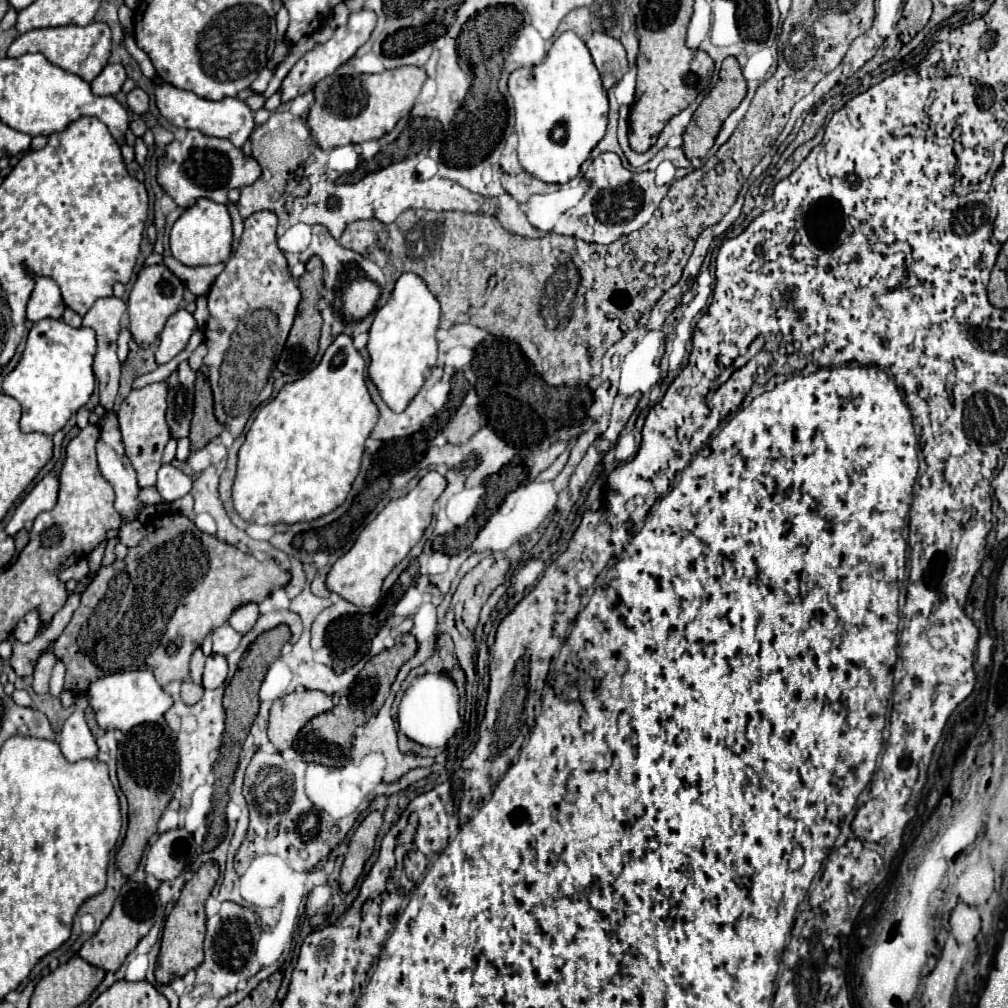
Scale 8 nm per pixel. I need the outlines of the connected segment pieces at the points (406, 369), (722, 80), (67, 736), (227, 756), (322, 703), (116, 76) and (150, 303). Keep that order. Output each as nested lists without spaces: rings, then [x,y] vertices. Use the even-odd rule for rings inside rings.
[[[403,273],[393,289],[391,299],[377,311],[369,329],[367,351],[371,357],[369,377],[377,385],[383,401],[393,411],[403,411],[417,395],[425,379],[431,375],[431,365],[437,359],[437,327],[441,305],[427,283],[415,273]]]
[[[727,57],[723,61],[723,67],[721,67],[721,73],[719,73],[717,85],[701,101],[701,105],[693,113],[693,119],[691,119],[691,123],[689,123],[689,127],[687,127],[685,135],[683,135],[683,153],[685,153],[687,159],[693,159],[693,157],[703,159],[707,155],[707,151],[715,143],[715,137],[717,137],[723,121],[729,117],[729,113],[733,109],[739,107],[739,103],[745,99],[745,93],[747,93],[747,85],[745,85],[745,77],[741,73],[741,67],[739,67],[739,63],[737,63],[735,57]]]
[[[77,699],[77,707],[73,711],[73,715],[65,721],[63,729],[57,733],[55,741],[59,743],[63,755],[75,763],[81,759],[89,759],[97,755],[97,743],[93,733],[89,731],[85,717],[83,717],[83,709],[87,707],[85,699]]]
[[[279,625],[275,629],[269,629],[265,633],[261,633],[253,643],[251,647],[247,649],[245,657],[241,659],[239,663],[239,673],[233,675],[233,679],[229,681],[227,689],[225,689],[225,697],[223,697],[223,705],[225,705],[225,713],[227,713],[227,719],[225,719],[225,741],[237,741],[237,743],[229,743],[229,745],[223,745],[221,749],[221,757],[219,761],[237,761],[237,755],[239,755],[239,743],[245,741],[247,733],[249,733],[249,727],[257,715],[257,709],[259,709],[259,699],[257,699],[257,691],[259,691],[259,685],[271,665],[271,655],[273,655],[273,661],[279,657],[281,653],[281,647],[289,641],[291,633],[289,633],[289,627],[287,625]]]
[[[297,689],[277,699],[269,715],[269,741],[275,745],[277,751],[291,747],[299,729],[309,719],[329,709],[333,709],[333,701],[323,691]]]
[[[107,65],[93,81],[91,81],[91,91],[95,95],[115,95],[125,81],[125,69],[123,65]]]
[[[149,265],[139,271],[137,281],[133,283],[133,289],[131,289],[131,295],[127,301],[127,305],[129,305],[129,331],[139,347],[147,349],[157,339],[157,335],[163,331],[165,321],[181,307],[183,289],[185,289],[185,285],[181,283],[181,279],[175,277],[165,265]]]

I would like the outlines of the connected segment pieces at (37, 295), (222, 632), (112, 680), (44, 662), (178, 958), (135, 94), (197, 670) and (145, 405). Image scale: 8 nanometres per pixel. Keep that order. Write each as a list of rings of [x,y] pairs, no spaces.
[[[39,277],[27,305],[27,319],[31,323],[37,323],[41,319],[61,319],[63,309],[65,305],[57,283],[53,279]]]
[[[225,623],[213,631],[213,653],[229,655],[233,649],[237,649],[239,641],[241,641],[241,635],[235,633],[235,629],[231,629],[231,625]]]
[[[137,669],[137,671],[129,671],[129,673],[115,673],[115,675],[101,677],[89,685],[85,699],[93,707],[99,727],[103,727],[103,729],[113,727],[113,729],[121,729],[121,731],[129,731],[131,727],[135,727],[139,723],[157,721],[173,705],[171,695],[167,695],[157,685],[153,673],[147,669],[143,669],[143,671]]]
[[[51,649],[43,651],[37,659],[35,665],[35,673],[33,673],[33,691],[39,695],[45,695],[49,691],[49,679],[51,679],[51,671],[57,663],[57,657]]]
[[[207,861],[199,867],[199,871],[185,883],[179,901],[175,903],[173,911],[167,915],[161,949],[155,965],[155,979],[157,983],[169,983],[175,977],[183,977],[187,971],[197,969],[203,961],[203,939],[205,939],[205,911],[203,903],[209,897],[215,881],[219,877],[219,867],[213,861]]]
[[[135,87],[133,91],[127,93],[127,105],[135,115],[143,115],[149,107],[149,95],[143,89]]]
[[[195,649],[195,653],[191,655],[191,681],[201,683],[201,675],[203,675],[203,665],[205,665],[205,655],[199,649]]]
[[[151,383],[143,389],[131,391],[127,399],[123,401],[121,409],[117,411],[117,421],[119,421],[119,431],[121,431],[121,441],[125,447],[125,453],[137,471],[137,481],[141,487],[153,487],[157,471],[161,467],[161,453],[165,443],[169,441],[169,427],[165,421],[165,397],[167,397],[167,385],[161,383]]]

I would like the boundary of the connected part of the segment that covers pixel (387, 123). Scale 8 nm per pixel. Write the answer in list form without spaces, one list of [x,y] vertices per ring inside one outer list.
[[[399,67],[377,75],[351,73],[325,77],[313,89],[315,103],[307,119],[309,131],[323,149],[381,139],[401,117],[409,115],[425,79],[427,73],[419,67]]]

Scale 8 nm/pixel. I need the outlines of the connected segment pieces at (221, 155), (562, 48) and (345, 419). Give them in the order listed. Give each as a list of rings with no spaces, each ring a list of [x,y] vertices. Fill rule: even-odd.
[[[187,131],[183,141],[171,141],[165,145],[165,153],[159,157],[157,167],[159,185],[181,209],[191,207],[199,197],[213,199],[215,203],[227,203],[227,193],[231,189],[251,185],[261,175],[257,161],[243,157],[243,151],[231,141],[205,137],[199,131]]]
[[[573,31],[561,33],[551,45],[543,63],[517,69],[509,75],[509,93],[515,103],[515,133],[519,137],[519,163],[521,167],[547,183],[567,183],[577,173],[581,163],[589,157],[591,149],[601,141],[607,127],[607,91],[601,85],[599,71],[585,41]]]
[[[341,333],[327,347],[321,363],[315,369],[305,377],[287,383],[275,399],[267,401],[257,411],[255,421],[245,435],[245,443],[239,449],[237,477],[233,485],[233,503],[237,513],[249,523],[291,525],[299,521],[313,521],[335,511],[345,501],[351,483],[359,473],[365,441],[371,435],[377,419],[379,409],[371,401],[365,385],[365,361],[355,349],[353,339]]]

